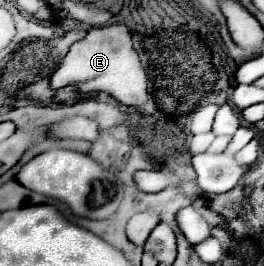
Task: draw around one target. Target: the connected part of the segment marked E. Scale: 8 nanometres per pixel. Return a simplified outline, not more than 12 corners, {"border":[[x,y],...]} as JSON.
{"border":[[126,25],[92,27],[50,79],[54,89],[148,99]]}

